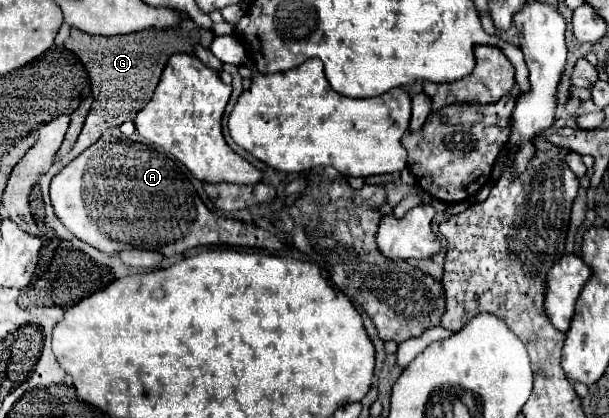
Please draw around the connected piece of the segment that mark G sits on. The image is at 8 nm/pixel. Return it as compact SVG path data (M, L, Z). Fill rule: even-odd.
M188 17L182 19L178 29L164 29L164 31L146 29L146 31L138 31L134 35L116 35L116 37L88 35L80 29L72 29L64 47L74 51L80 57L80 61L84 63L84 67L90 75L94 103L86 117L82 133L78 135L76 145L62 159L62 163L68 165L84 149L88 149L92 143L96 143L106 129L120 127L124 121L132 121L136 117L136 113L150 101L170 55L180 53L180 51L186 51L192 55L194 45L208 47L210 41L212 41L212 31L198 27Z

